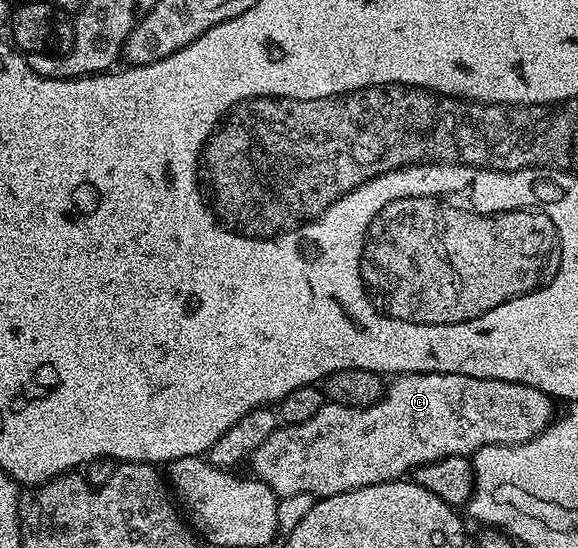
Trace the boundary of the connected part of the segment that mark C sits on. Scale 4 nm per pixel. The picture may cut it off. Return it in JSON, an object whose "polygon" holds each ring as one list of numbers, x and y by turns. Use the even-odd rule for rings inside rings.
{"polygon":[[398,374,386,385,384,398,381,398,375,404,364,406,361,410,326,401,325,406,319,408,319,412,315,412,315,416,311,416,311,420,307,420,304,424,295,424,294,426,278,425,277,430,271,432,271,436,267,436,267,440,263,440,263,444,259,444,259,448,255,448,251,459,251,465,253,465,254,470,252,473,262,482,266,482,273,489,274,493,281,498,299,496,300,494,311,494,314,499,335,496,339,492,351,492,355,488,367,488,371,484,396,482,412,475,413,471,420,468,423,464,431,464,435,460,443,460,447,456,469,458,476,454,479,448,484,446,518,446,523,444,527,440,539,436,547,429,549,423,555,417,553,406,555,406,554,399,550,398,548,394,531,388,527,384,515,384,514,382,504,382,503,380,487,380,486,378,463,376,462,374]]}

